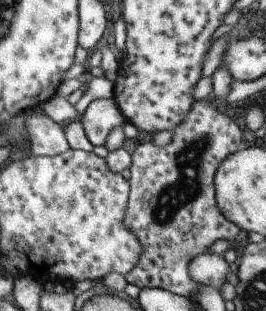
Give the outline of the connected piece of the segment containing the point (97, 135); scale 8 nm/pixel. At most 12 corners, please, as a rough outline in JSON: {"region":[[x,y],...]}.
{"region":[[96,98],[82,114],[87,139],[103,145],[126,123],[113,98]]}

